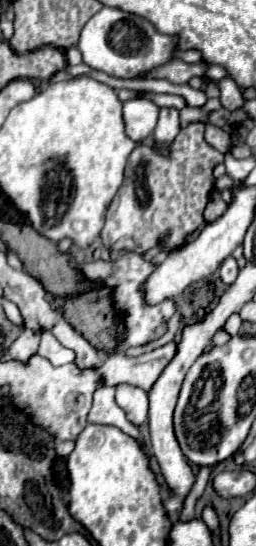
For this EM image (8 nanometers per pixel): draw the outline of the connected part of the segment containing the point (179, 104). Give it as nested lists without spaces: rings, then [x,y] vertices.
[[[145,93],[143,97],[149,97],[159,107],[175,107],[175,109],[183,109],[185,107],[185,99],[179,97],[179,95],[153,95],[153,93]]]

